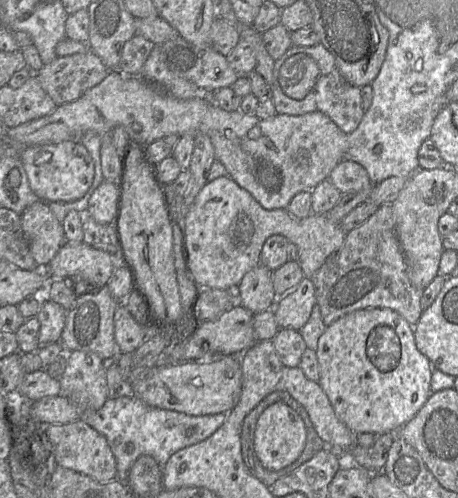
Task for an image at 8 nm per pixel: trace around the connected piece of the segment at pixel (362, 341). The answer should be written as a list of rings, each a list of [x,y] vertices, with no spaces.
[[[365,308],[350,312],[326,327],[316,350],[319,384],[339,418],[354,433],[394,433],[409,422],[431,394],[432,365],[417,349],[414,327],[390,308]]]

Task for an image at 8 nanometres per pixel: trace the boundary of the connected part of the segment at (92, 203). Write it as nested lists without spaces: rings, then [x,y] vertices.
[[[104,179],[91,195],[84,215],[90,216],[99,224],[113,225],[117,211],[116,194],[117,185]]]

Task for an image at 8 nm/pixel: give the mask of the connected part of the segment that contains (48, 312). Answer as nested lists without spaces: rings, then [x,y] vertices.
[[[54,301],[43,302],[37,316],[40,322],[38,342],[40,346],[60,342],[61,334],[66,322],[64,308]]]

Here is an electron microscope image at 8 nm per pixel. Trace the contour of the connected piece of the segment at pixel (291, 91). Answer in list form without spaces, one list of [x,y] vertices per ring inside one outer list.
[[[321,43],[314,46],[292,45],[275,61],[270,97],[277,114],[297,116],[322,112],[346,134],[357,129],[366,112],[362,107],[361,88],[344,79],[334,56]]]

